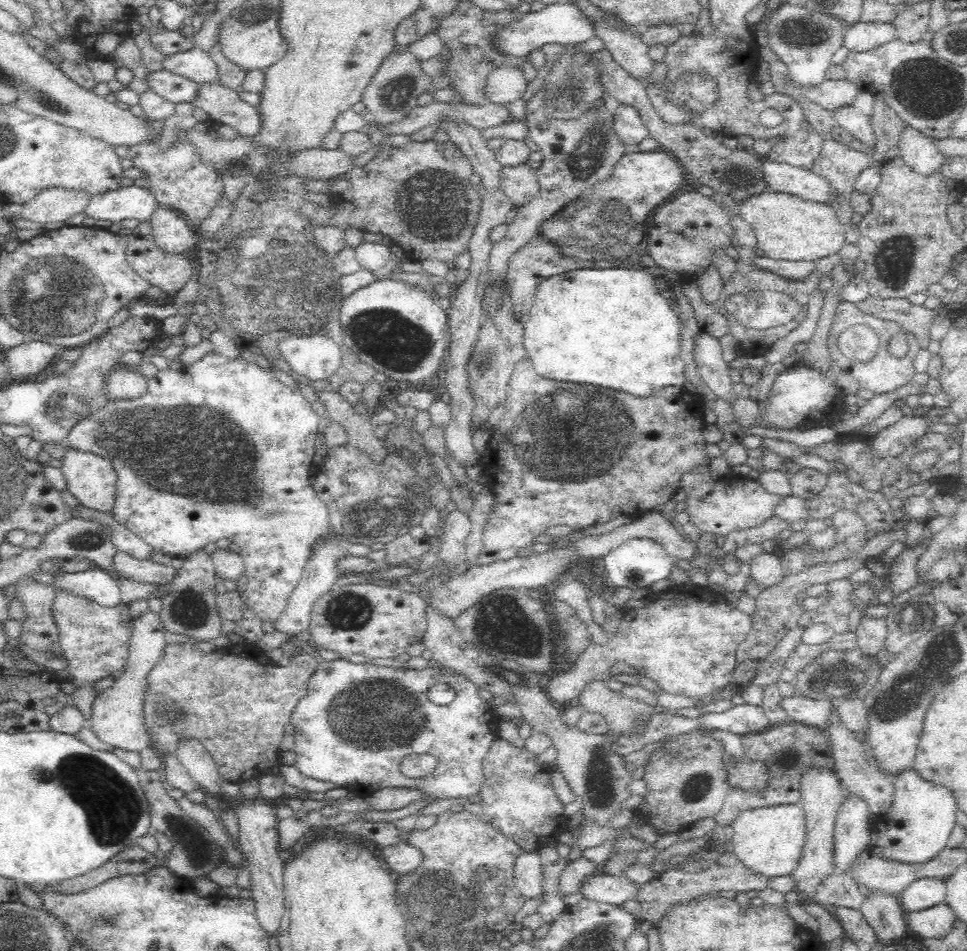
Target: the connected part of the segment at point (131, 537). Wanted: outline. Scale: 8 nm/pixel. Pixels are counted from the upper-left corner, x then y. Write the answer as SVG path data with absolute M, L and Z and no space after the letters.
M81 505L72 507L72 513L74 513L74 517L92 517L110 525L114 529L112 541L116 543L117 550L133 556L136 560L148 560L155 553L150 544L144 542L144 539L118 524L112 514L96 512Z

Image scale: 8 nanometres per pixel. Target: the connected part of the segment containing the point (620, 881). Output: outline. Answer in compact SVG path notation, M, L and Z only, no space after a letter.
M613 874L589 875L581 884L581 893L586 900L620 906L632 899L636 883Z

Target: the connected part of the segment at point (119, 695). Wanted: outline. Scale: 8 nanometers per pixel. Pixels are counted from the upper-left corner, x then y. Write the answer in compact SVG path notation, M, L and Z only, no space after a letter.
M148 609L144 614L134 620L134 632L129 644L129 658L127 666L112 686L106 688L100 696L96 697L92 706L92 720L90 728L102 742L112 744L114 748L138 751L152 746L151 733L148 732L146 719L144 719L144 704L148 692L148 674L163 654L167 646L166 627L162 624L159 615Z

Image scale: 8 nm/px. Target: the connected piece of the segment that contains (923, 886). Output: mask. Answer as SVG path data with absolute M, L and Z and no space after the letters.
M919 878L898 894L900 906L906 913L916 913L945 902L947 888L940 878Z

